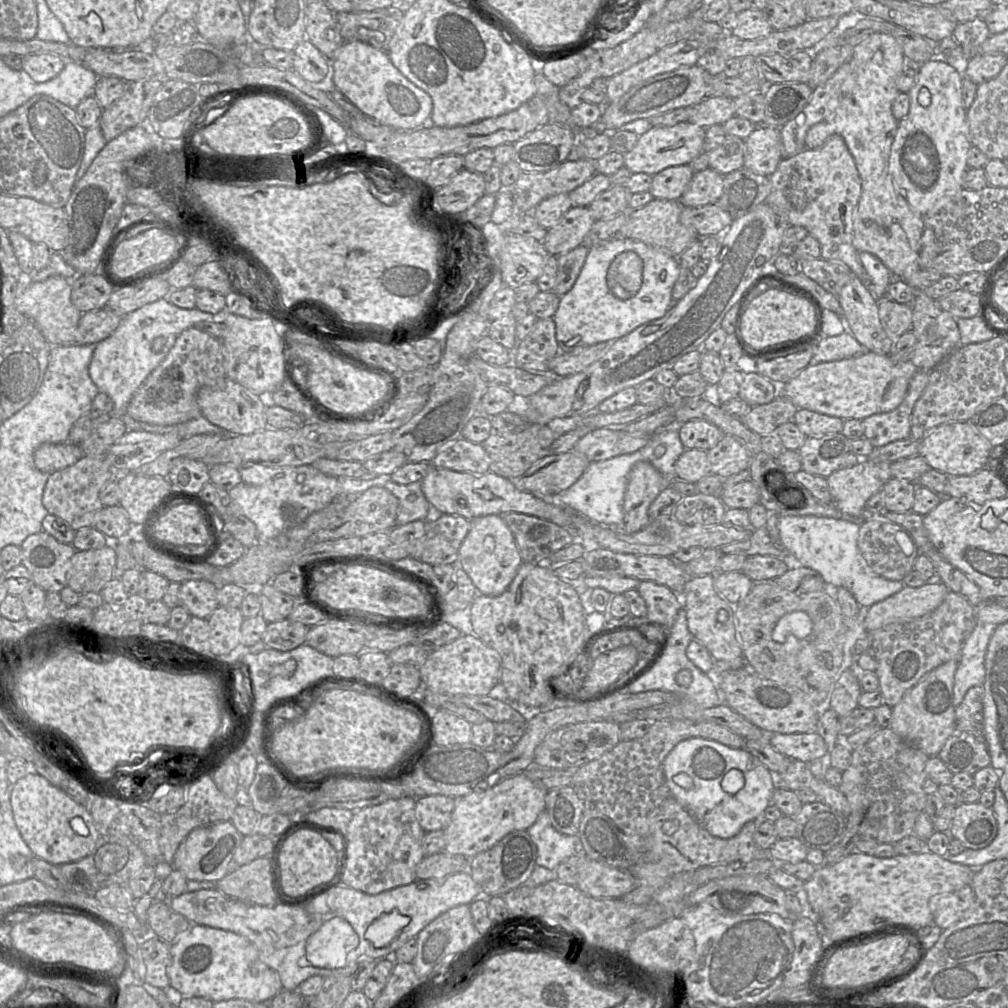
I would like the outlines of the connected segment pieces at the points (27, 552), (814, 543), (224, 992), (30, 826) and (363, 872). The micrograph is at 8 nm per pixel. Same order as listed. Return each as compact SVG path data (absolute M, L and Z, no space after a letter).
M44 531L28 536L20 545L22 549L22 564L31 573L35 585L46 592L59 593L68 586L70 560L75 553L72 544L61 543Z
M813 515L780 516L779 545L794 556L797 564L818 572L833 594L837 587L844 587L862 608L869 608L899 592L906 585L903 580L885 579L869 568L858 549L860 524L859 521Z
M192 924L189 930L170 944L171 962L167 967L170 986L183 997L203 997L213 1002L229 999L243 999L253 1003L269 1002L283 988L279 974L263 963L258 950L246 937L237 933Z
M34 771L11 786L10 804L23 841L35 857L51 864L77 862L88 856L99 841L100 834L87 808Z
M415 797L390 799L354 811L347 826L347 860L342 884L376 895L414 882L416 866L424 858L422 839L425 831L416 817Z

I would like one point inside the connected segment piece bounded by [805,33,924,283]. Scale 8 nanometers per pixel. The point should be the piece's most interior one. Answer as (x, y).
(884, 224)

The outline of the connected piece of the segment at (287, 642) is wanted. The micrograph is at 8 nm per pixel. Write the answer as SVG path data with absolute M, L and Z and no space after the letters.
M286 618L278 622L268 623L262 641L266 648L290 651L305 643L310 628Z

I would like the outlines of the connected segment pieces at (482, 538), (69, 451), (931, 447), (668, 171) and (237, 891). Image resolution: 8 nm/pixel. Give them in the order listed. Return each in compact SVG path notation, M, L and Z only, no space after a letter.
M491 514L470 520L471 528L458 552L458 566L467 573L478 594L498 596L513 581L523 563L515 538L503 516Z
M44 443L34 452L34 464L42 472L53 473L72 466L82 457L83 451L79 444Z
M970 421L947 422L935 427L920 440L919 455L932 469L948 476L963 476L988 467L988 457L992 447Z
M690 165L668 167L653 176L649 192L656 199L679 201L694 173Z
M267 857L253 860L230 871L216 882L225 896L261 906L276 905L276 897L271 886L271 861Z

